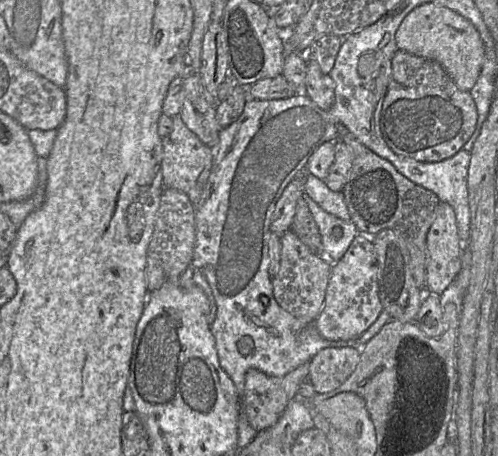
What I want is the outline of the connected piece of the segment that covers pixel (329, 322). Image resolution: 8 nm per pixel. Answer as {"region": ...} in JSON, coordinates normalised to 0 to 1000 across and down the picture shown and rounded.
{"region":[[[719,509],[689,564],[667,577],[649,675],[633,702],[643,735],[665,748],[715,748],[769,680],[757,629],[757,564],[745,518]]]}

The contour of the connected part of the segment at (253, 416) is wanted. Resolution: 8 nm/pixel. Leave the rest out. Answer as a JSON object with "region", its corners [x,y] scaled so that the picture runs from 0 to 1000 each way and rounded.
{"region":[[[620,796],[602,800],[568,827],[544,827],[514,809],[500,809],[492,822],[492,844],[482,868],[482,908],[518,950],[548,936],[576,890],[596,871],[602,844],[616,836]]]}

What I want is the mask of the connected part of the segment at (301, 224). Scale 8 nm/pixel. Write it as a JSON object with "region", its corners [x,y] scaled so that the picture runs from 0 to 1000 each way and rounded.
{"region":[[[608,432],[598,441],[582,502],[633,559],[655,564],[639,496]]]}

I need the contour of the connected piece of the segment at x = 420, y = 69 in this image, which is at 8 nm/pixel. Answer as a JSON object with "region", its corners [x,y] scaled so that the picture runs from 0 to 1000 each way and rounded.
{"region":[[[809,110],[793,114],[761,265],[767,300],[789,333],[843,355],[894,351],[930,325],[956,265],[942,200],[920,195],[882,138]]]}

